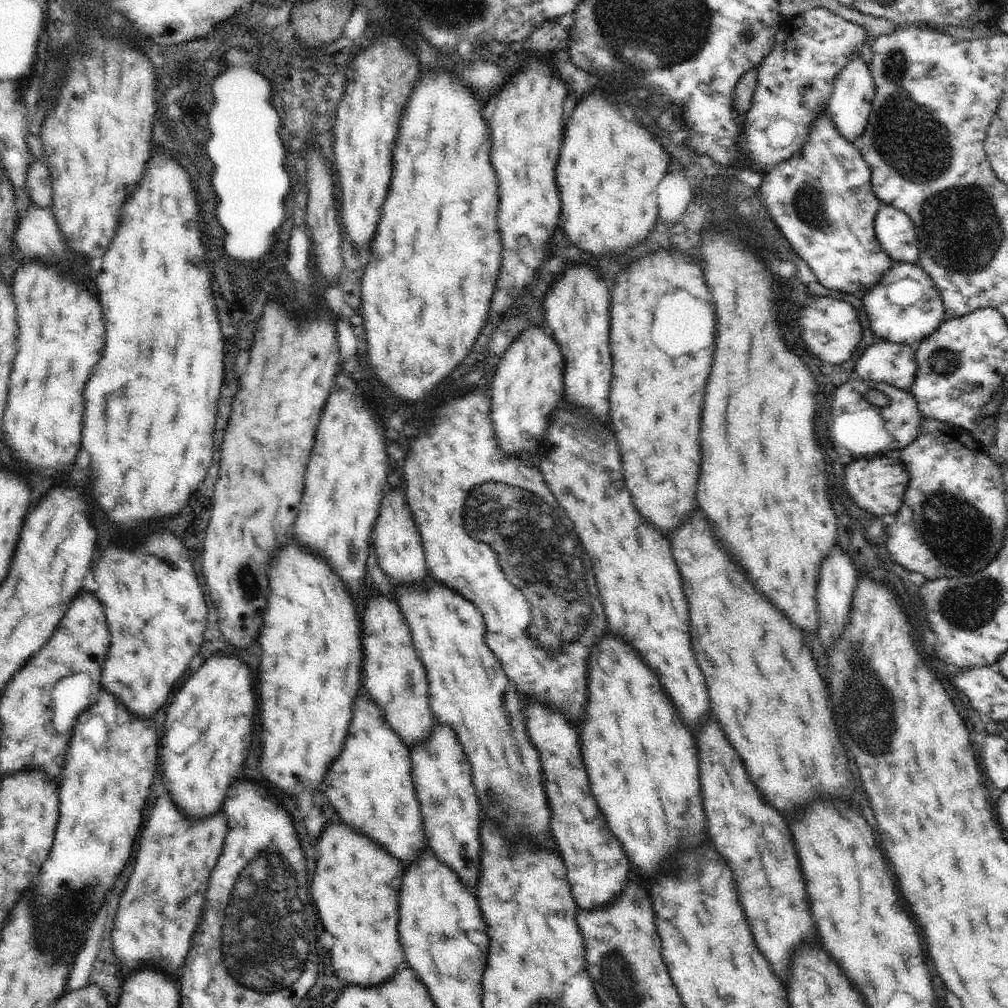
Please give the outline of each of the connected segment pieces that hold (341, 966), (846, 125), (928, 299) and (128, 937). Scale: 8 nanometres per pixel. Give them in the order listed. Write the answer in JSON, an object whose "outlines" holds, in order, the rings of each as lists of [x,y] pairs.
{"outlines":[[[[330,822],[322,830],[322,836],[318,840],[318,868],[316,876],[312,880],[312,898],[316,902],[320,920],[324,928],[336,938],[332,946],[332,966],[334,972],[346,980],[348,984],[362,984],[362,986],[374,986],[382,984],[388,978],[394,976],[398,968],[404,966],[404,948],[398,942],[398,888],[402,882],[404,868],[400,862],[388,854],[378,842],[372,838],[358,834],[354,828],[350,828],[344,822]]],[[[859,57],[850,61],[842,72],[838,74],[834,83],[833,93],[825,113],[832,117],[836,130],[846,142],[859,145],[860,138],[866,128],[875,97],[875,82],[871,75],[869,65]]],[[[894,263],[862,301],[876,340],[916,347],[943,323],[942,297],[930,275],[919,265]]],[[[168,790],[158,796],[142,830],[136,866],[118,906],[112,940],[119,962],[130,966],[130,970],[138,968],[140,962],[154,962],[170,972],[182,966],[192,934],[198,928],[204,892],[222,854],[226,834],[224,814],[192,820],[176,808]]]]}

